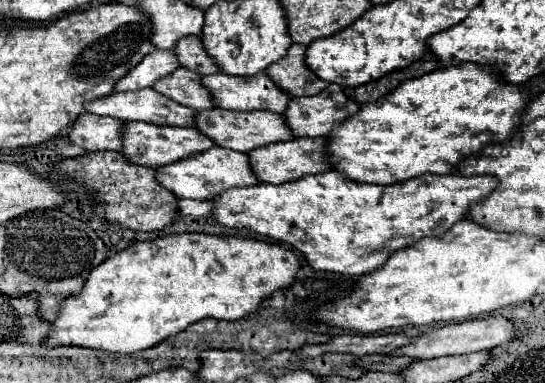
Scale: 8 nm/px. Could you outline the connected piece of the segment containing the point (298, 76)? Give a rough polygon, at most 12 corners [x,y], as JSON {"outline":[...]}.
{"outline":[[292,43],[266,75],[290,97],[328,87],[304,63],[306,45]]}

